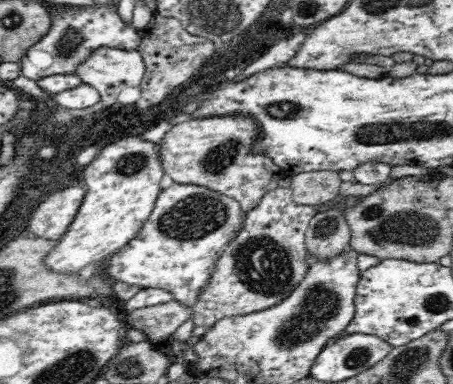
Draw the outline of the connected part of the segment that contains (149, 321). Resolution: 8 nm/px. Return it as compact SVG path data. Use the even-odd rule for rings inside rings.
M172 299L128 311L126 321L129 327L140 329L147 341L155 345L170 340L171 335L190 317L193 317L193 308Z

